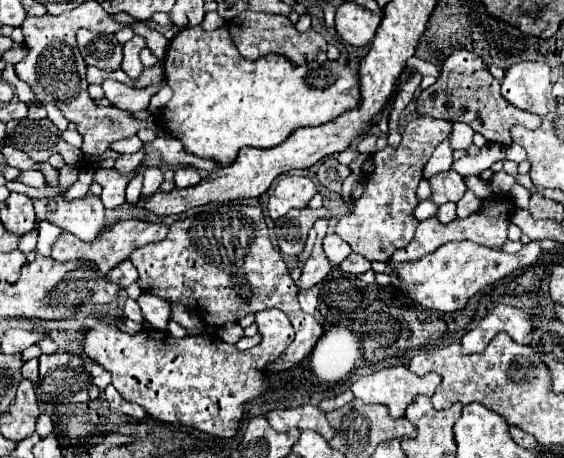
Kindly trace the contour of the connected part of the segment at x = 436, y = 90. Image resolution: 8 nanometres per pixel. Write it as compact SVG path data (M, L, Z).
M459 49L451 53L443 67L441 75L437 77L435 85L421 91L417 99L417 113L429 115L433 119L445 119L445 121L463 121L469 123L473 131L479 131L489 143L499 145L511 145L509 129L513 125L523 125L527 129L537 129L541 125L541 117L533 115L529 111L513 107L509 101L501 97L501 81L497 81L483 59L467 49Z

